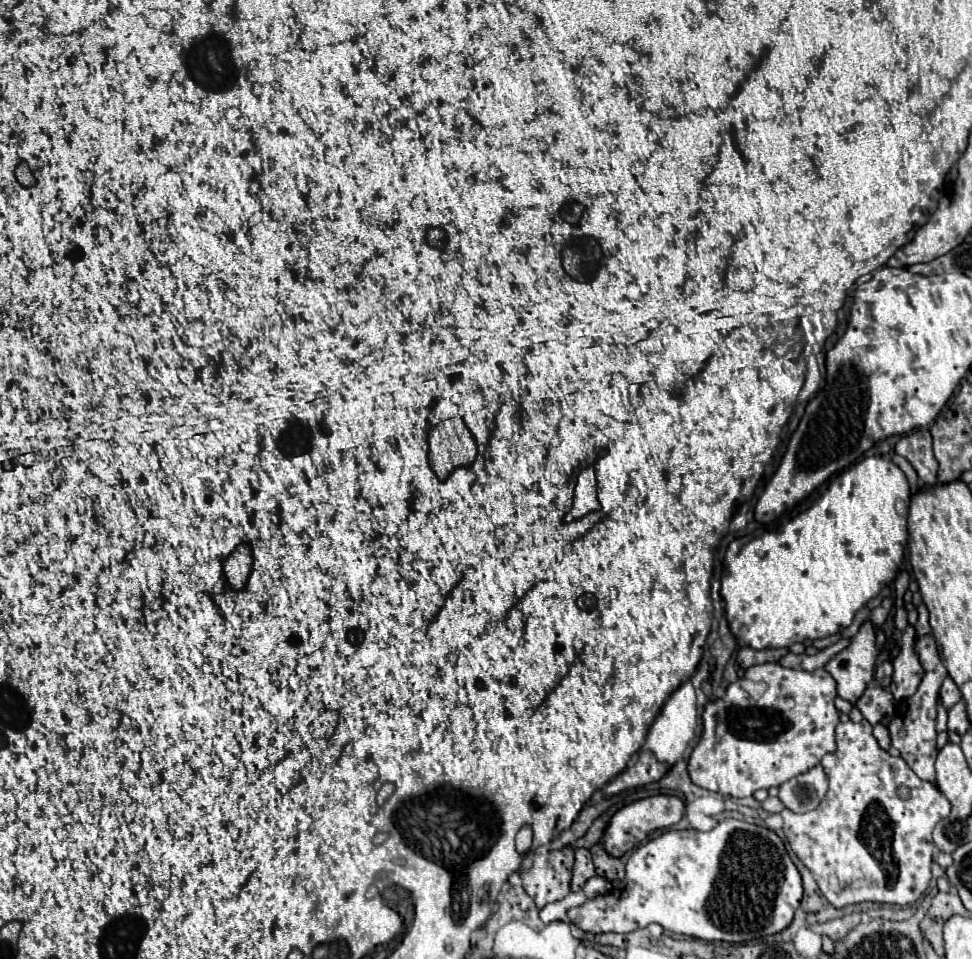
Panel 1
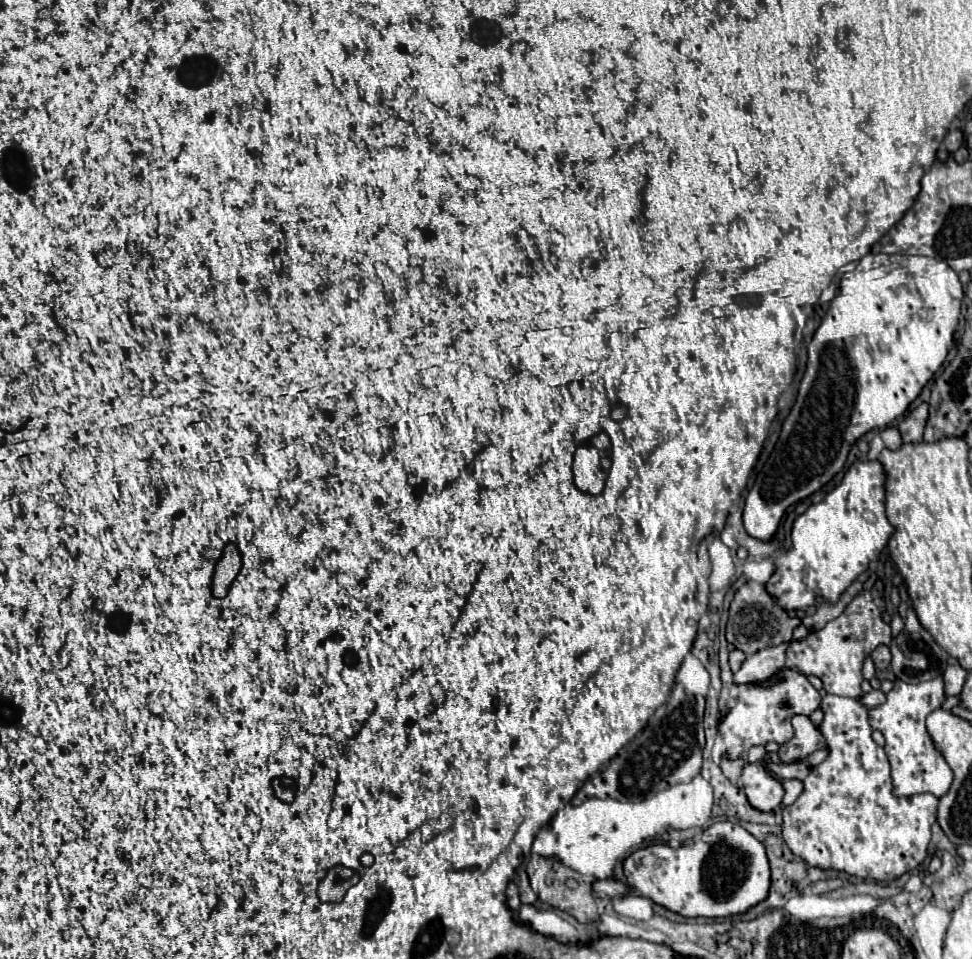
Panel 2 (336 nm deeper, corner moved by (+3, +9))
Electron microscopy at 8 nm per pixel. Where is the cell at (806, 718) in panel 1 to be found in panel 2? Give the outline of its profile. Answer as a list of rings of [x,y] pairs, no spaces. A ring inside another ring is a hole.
[[[785,667],[775,677],[779,679],[775,685],[761,685],[761,683],[739,685],[739,695],[735,699],[735,705],[719,721],[719,733],[727,747],[725,749],[727,759],[741,759],[751,747],[755,745],[765,747],[769,741],[775,741],[777,745],[787,743],[789,739],[793,739],[795,733],[791,719],[795,715],[809,717],[815,709],[819,709],[821,695],[803,673]]]

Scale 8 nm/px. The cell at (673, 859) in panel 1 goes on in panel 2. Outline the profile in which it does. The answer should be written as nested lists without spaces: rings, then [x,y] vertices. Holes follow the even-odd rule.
[[[717,821],[703,833],[703,841],[695,841],[693,845],[681,845],[677,849],[659,843],[649,845],[643,849],[637,849],[623,861],[623,871],[627,879],[627,887],[653,901],[655,905],[661,905],[673,913],[679,913],[681,917],[693,919],[693,917],[731,917],[747,913],[751,907],[763,903],[769,897],[771,889],[771,867],[765,853],[765,845],[755,839],[747,829],[743,829],[739,823],[731,821]]]

